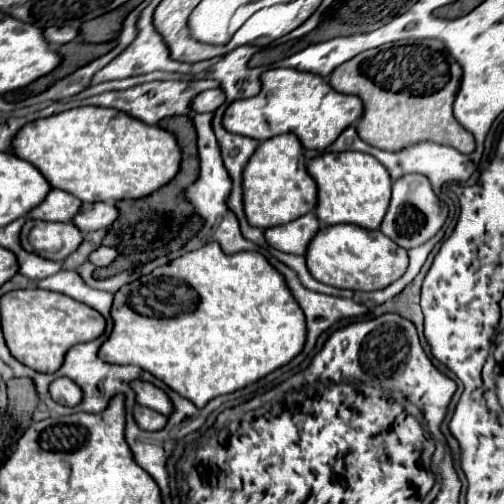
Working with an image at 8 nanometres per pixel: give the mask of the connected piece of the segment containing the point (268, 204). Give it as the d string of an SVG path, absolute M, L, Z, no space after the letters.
M282 134L260 142L256 154L244 168L244 210L252 226L266 230L270 226L292 222L314 210L316 196L318 188L306 170L304 148L296 134Z

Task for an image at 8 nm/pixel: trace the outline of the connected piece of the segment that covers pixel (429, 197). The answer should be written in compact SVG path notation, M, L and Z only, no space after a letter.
M406 174L404 178L398 178L392 186L390 206L382 220L380 230L388 238L392 238L398 246L410 250L436 236L446 218L448 218L448 206L434 194L430 180L424 174Z

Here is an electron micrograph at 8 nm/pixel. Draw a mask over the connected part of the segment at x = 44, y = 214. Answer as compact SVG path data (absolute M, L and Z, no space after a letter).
M52 190L50 196L28 216L38 220L50 220L50 222L70 222L80 208L82 208L82 202L70 192Z

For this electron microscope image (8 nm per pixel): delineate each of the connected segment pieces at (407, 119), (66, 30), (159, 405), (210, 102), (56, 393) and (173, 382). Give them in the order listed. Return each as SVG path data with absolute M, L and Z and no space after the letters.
M400 40L384 44L344 62L330 74L330 86L338 92L360 96L366 112L358 122L364 142L398 152L418 142L452 146L458 152L474 152L474 136L452 116L452 104L460 86L462 70L436 40Z
M52 26L52 28L46 28L46 30L44 30L44 38L46 38L52 46L62 46L62 44L74 40L76 36L78 36L78 30L72 28L72 26L62 26L62 28Z
M136 380L136 382L132 382L132 388L136 392L138 404L148 406L148 408L164 414L164 416L172 414L172 402L170 402L168 394L164 390L160 390L158 386L144 382L144 380Z
M220 88L218 90L206 90L192 100L192 108L196 112L216 112L224 104L224 100L226 100L226 96Z
M56 378L50 386L50 394L54 402L64 404L64 406L76 406L82 400L80 386L70 378Z
M216 242L204 244L122 286L114 294L112 318L114 330L102 344L100 358L108 364L140 366L198 408L204 408L216 396L242 390L282 368L302 352L306 342L306 318L284 276L260 252L224 254Z

